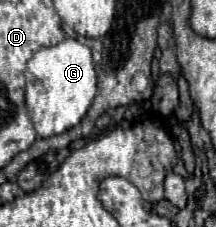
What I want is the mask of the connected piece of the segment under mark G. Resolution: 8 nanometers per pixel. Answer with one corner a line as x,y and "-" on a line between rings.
64,39
54,47
34,53
24,71
26,77
26,109
40,137
60,135
82,121
97,91
97,74
92,51
76,39

